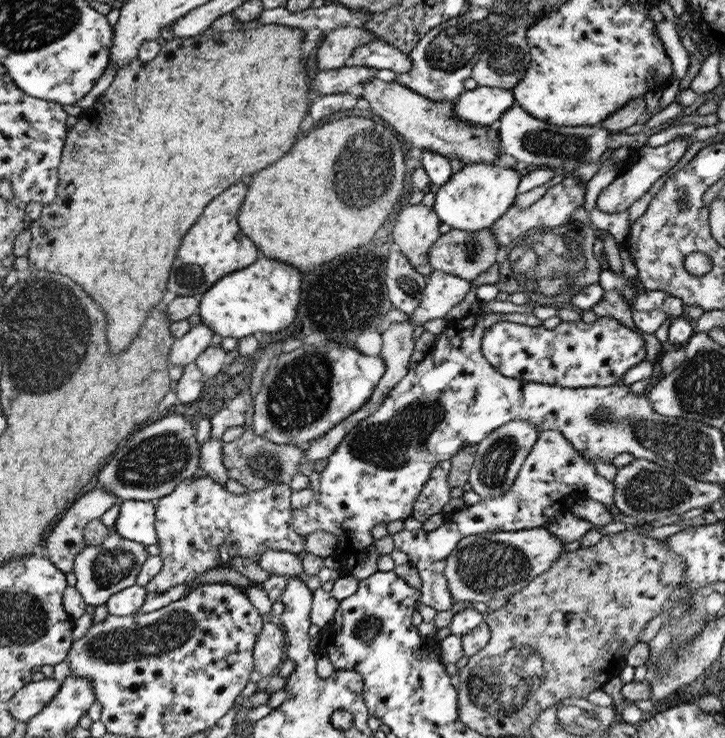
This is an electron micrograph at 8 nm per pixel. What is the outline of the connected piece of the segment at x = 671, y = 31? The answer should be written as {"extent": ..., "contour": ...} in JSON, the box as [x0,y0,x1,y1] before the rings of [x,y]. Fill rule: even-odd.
{"extent":[656,21,690,81],"contour":[[[672,21],[659,22],[656,25],[656,34],[660,36],[664,51],[672,61],[674,74],[678,81],[681,81],[687,73],[690,56],[679,38],[676,24]]]}

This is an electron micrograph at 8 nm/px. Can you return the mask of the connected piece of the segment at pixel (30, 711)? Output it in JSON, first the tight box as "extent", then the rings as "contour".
{"extent":[8,677,61,721],"contour":[[[45,677],[31,681],[9,701],[8,711],[16,720],[29,721],[39,714],[60,690],[61,682]]]}

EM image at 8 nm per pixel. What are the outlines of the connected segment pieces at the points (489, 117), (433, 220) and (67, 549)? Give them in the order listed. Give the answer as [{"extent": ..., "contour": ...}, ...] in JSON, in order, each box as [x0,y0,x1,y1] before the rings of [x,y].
[{"extent":[454,86,516,125],"contour":[[[477,86],[465,91],[454,104],[454,115],[462,121],[491,125],[502,118],[508,108],[516,105],[513,90]]]},{"extent":[393,203,440,276],"contour":[[[422,203],[408,205],[400,210],[394,226],[393,239],[410,264],[424,276],[434,271],[428,252],[440,238],[440,218],[433,207]]]},{"extent":[46,488,120,573],"contour":[[[90,488],[81,498],[78,498],[76,505],[73,505],[72,509],[68,510],[67,514],[64,514],[59,524],[56,525],[56,528],[46,538],[47,557],[51,562],[64,573],[73,571],[76,555],[86,547],[83,535],[85,524],[90,523],[90,521],[96,518],[101,518],[114,504],[118,503],[120,503],[120,500],[116,499],[111,493],[108,493],[104,488],[97,490]]]}]

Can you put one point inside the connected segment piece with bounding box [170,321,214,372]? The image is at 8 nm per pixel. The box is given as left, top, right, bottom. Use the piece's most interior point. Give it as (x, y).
(185, 350)

